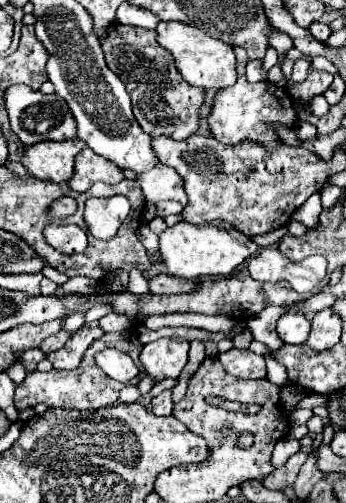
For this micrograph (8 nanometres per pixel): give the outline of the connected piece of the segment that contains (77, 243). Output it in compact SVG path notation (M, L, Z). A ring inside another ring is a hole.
M47 226L43 230L47 242L61 250L63 254L77 254L83 252L87 246L87 236L79 226Z

